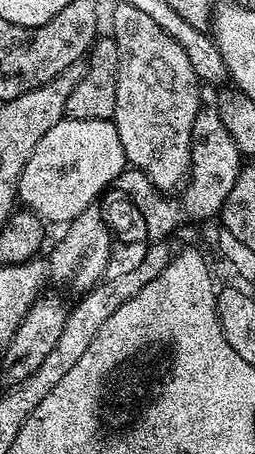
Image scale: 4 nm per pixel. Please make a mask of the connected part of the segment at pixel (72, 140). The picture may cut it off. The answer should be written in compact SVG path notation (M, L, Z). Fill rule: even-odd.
M63 118L44 138L37 142L32 156L28 158L20 174L17 203L29 210L43 222L65 226L75 220L84 209L91 207L94 200L109 184L117 181L118 175L127 167L124 146L120 146L120 134L113 120L71 120Z

